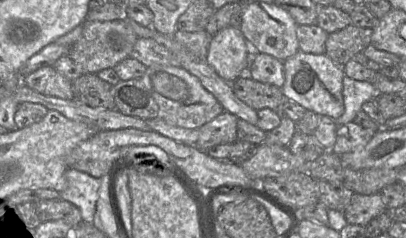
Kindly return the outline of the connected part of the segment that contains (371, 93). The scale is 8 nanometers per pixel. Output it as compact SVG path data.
M344 75L342 94L344 113L335 120L337 125L353 122L362 105L375 99L379 93L371 82L356 81Z

